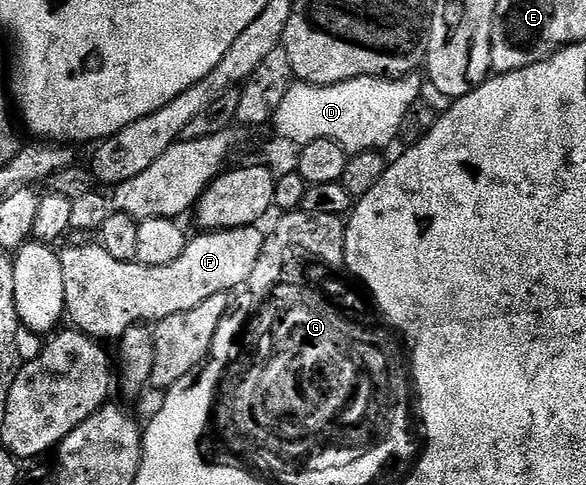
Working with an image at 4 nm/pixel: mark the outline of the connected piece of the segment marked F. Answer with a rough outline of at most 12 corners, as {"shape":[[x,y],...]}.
{"shape":[[259,227],[192,236],[170,266],[61,247],[65,313],[97,342],[243,289]]}

